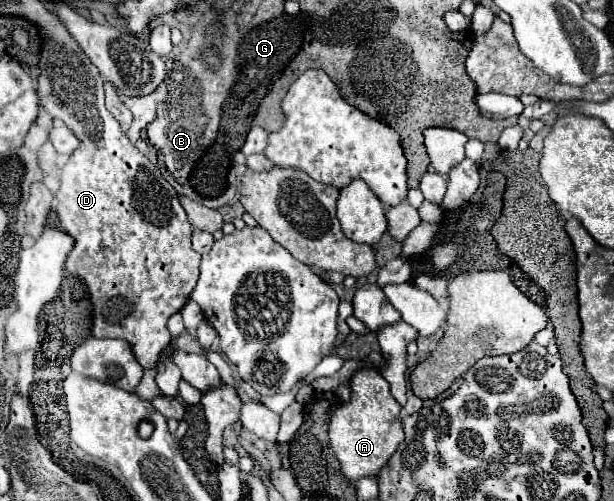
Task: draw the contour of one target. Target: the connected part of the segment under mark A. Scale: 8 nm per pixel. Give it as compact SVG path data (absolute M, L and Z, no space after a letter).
M373 368L357 370L351 380L351 398L343 404L343 408L337 408L331 418L329 426L329 438L331 448L341 462L341 472L351 482L357 482L363 476L379 474L379 470L387 464L389 456L397 450L397 446L403 442L403 428L401 428L401 406L389 392L389 382Z

